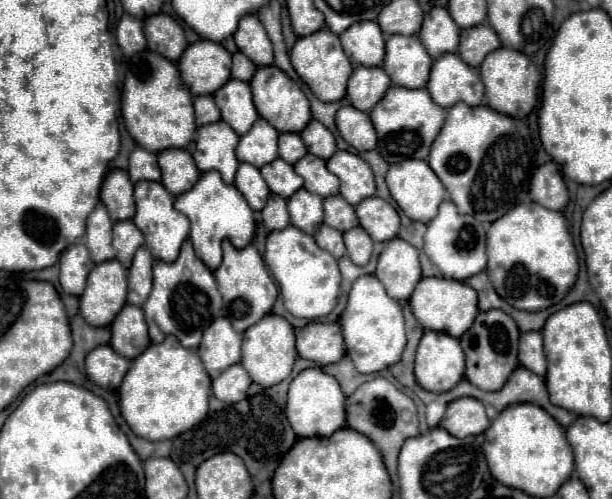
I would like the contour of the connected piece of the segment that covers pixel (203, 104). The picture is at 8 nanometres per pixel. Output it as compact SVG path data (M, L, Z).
M195 96L193 102L195 102L197 126L211 124L211 122L217 122L221 118L221 112L219 112L219 108L211 96Z

